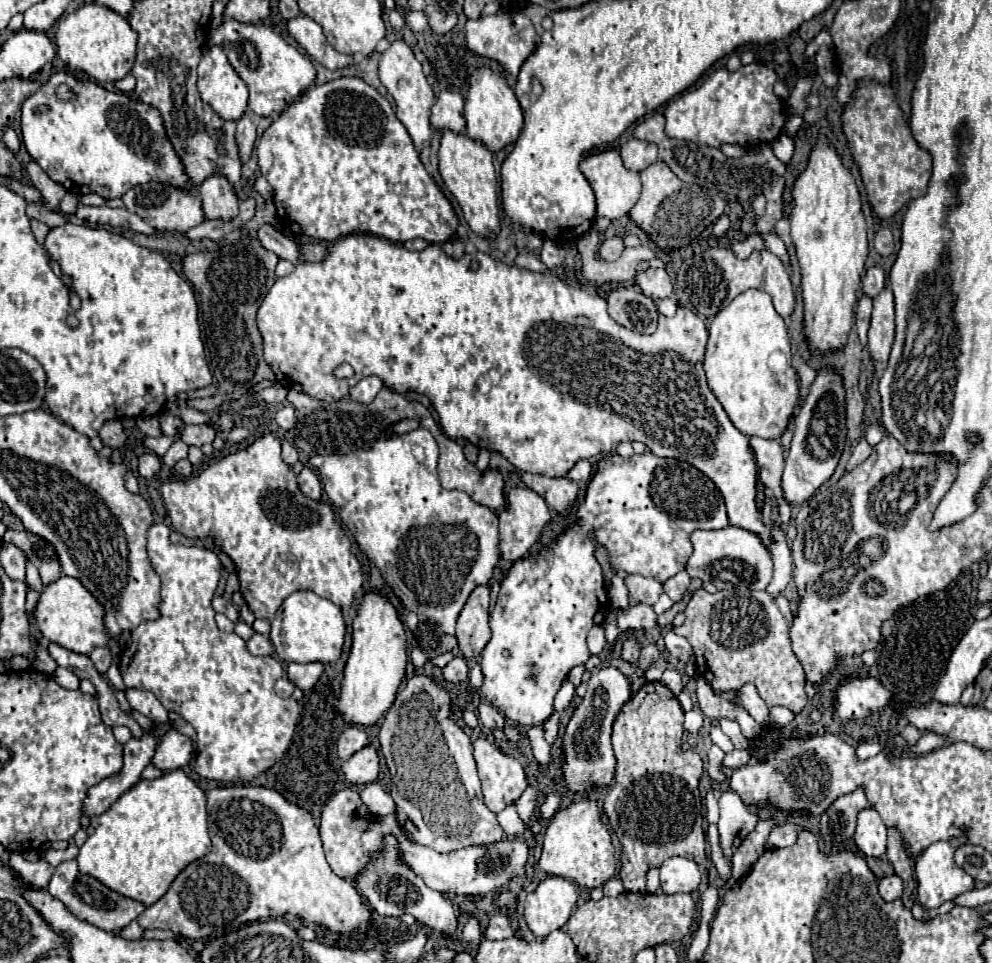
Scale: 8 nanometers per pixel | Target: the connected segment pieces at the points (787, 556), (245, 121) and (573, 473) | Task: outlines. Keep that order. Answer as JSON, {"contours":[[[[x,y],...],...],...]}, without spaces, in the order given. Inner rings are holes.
{"contours":[[[[773,507],[773,519],[777,521],[777,525],[773,527],[773,547],[771,547],[771,555],[773,555],[773,579],[767,585],[767,593],[777,597],[783,593],[783,589],[787,587],[789,579],[793,577],[793,559],[791,559],[791,547],[787,545],[787,537],[783,533],[783,529],[779,527],[779,517],[777,517],[777,507]]],[[[245,113],[239,121],[237,121],[237,145],[239,145],[239,153],[241,153],[241,161],[245,163],[253,151],[253,145],[255,145],[255,123],[251,121],[249,113]]],[[[587,461],[577,463],[577,467],[573,467],[573,469],[567,473],[567,479],[575,481],[575,483],[581,483],[581,485],[589,483],[589,479],[591,479],[591,465],[589,465]]]]}

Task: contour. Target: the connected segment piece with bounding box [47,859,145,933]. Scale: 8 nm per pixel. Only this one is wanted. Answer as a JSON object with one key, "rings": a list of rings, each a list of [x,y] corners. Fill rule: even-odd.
{"rings":[[[63,861],[57,869],[55,869],[55,875],[47,887],[47,891],[57,897],[59,901],[65,903],[65,907],[81,921],[87,921],[99,929],[105,929],[105,931],[111,931],[111,933],[119,933],[123,927],[127,927],[133,919],[137,919],[143,911],[145,911],[145,905],[139,903],[139,901],[133,901],[129,897],[123,897],[115,891],[111,891],[109,887],[105,887],[103,883],[99,883],[97,879],[93,877],[85,877],[77,871],[77,861]]]}

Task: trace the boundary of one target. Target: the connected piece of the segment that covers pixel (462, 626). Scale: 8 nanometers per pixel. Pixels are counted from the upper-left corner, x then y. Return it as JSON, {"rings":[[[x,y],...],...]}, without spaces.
{"rings":[[[489,585],[475,587],[457,619],[457,641],[467,661],[479,659],[485,647],[485,633],[489,631],[489,591]]]}

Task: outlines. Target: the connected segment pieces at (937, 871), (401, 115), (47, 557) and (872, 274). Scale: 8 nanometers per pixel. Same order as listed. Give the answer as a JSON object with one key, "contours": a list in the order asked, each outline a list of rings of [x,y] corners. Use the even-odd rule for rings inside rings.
{"contours":[[[[953,839],[953,841],[937,841],[933,845],[929,845],[923,855],[917,859],[917,865],[915,865],[915,873],[917,873],[917,899],[923,907],[939,907],[941,903],[957,897],[959,893],[965,893],[965,891],[971,891],[975,887],[975,881],[973,877],[961,869],[955,861],[953,861],[953,853],[955,849],[961,845],[963,839]]],[[[393,41],[391,47],[381,55],[379,77],[395,101],[397,119],[405,125],[405,129],[409,131],[409,135],[413,139],[415,149],[421,153],[425,149],[425,145],[431,141],[429,117],[431,117],[431,107],[435,101],[432,88],[429,87],[429,83],[421,71],[421,63],[419,61],[407,61],[407,45],[403,41]]],[[[7,529],[3,539],[15,543],[17,547],[21,547],[25,551],[27,559],[37,567],[43,585],[49,585],[61,577],[57,555],[55,555],[53,547],[49,547],[49,543],[45,543],[45,539],[31,535],[27,531],[13,531],[13,529]]],[[[873,265],[867,269],[863,279],[863,291],[869,297],[875,297],[885,287],[885,269],[881,265]]]]}

